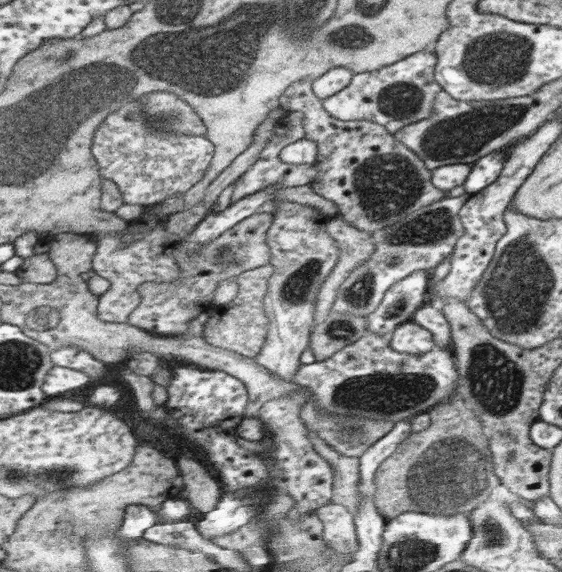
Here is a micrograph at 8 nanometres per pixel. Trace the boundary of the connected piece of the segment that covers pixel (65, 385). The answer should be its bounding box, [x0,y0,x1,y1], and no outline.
[44,366,92,398]

